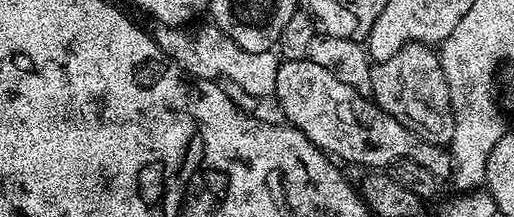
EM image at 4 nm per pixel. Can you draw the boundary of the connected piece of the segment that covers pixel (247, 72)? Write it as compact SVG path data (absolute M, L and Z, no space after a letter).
M205 22L201 28L196 28L193 32L190 29L191 27L188 26L160 26L155 29L157 32L154 32L156 44L172 59L173 64L179 66L181 72L198 80L224 81L233 84L240 88L245 97L247 95L271 97L275 93L278 66L281 61L281 57L275 51L251 52L250 50L242 50L242 46L238 46L238 42L234 42L221 28L217 28L211 22Z

